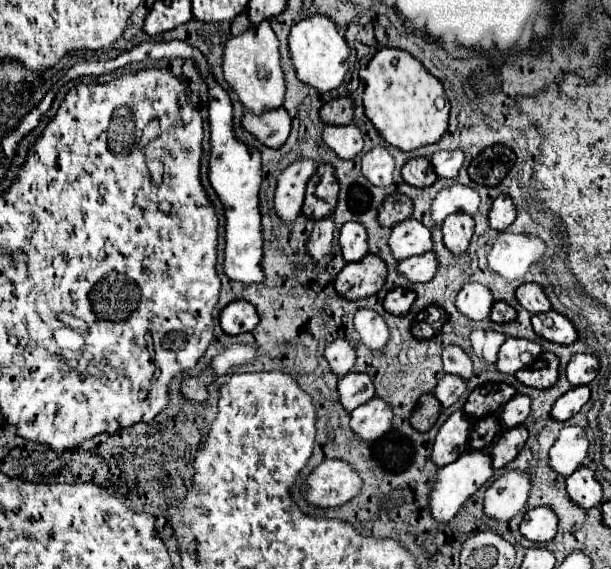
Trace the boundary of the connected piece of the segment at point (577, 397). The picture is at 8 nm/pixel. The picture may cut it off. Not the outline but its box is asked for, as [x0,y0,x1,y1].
[549,386,589,422]

